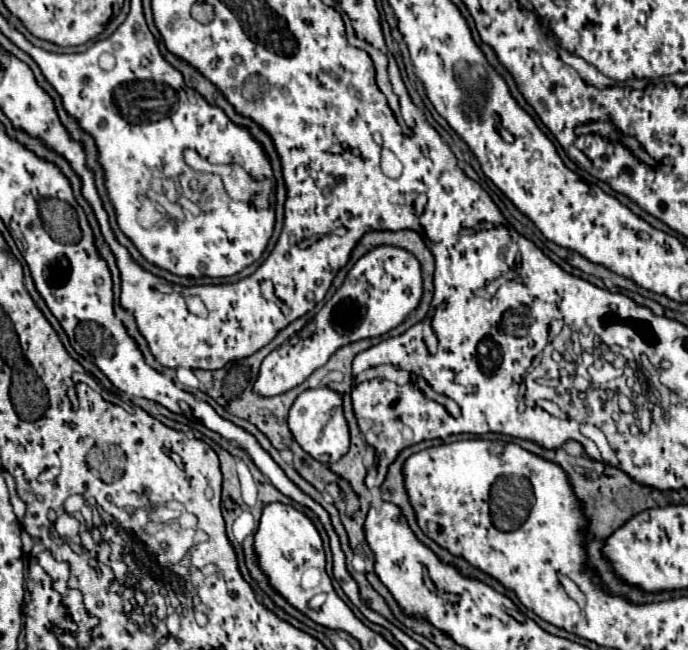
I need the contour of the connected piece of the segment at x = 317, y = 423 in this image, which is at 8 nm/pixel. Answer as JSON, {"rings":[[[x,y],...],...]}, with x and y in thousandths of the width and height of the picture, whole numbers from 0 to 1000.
{"rings":[[[480,595],[445,598],[442,605],[436,605],[422,629],[419,654],[422,654],[422,663],[424,663],[427,675],[433,678],[433,685],[465,712],[480,715],[480,712],[491,709],[497,700],[503,700],[509,691],[509,663],[506,663],[506,651],[500,645],[497,608]]]}

